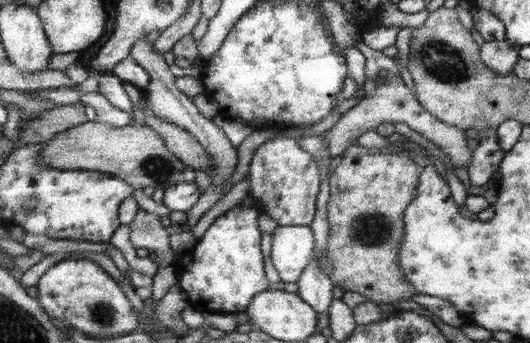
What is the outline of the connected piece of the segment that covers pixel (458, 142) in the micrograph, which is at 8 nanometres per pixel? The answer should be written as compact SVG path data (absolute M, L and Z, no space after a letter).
M389 70L385 79L380 84L377 82L373 92L364 94L363 98L343 113L333 127L325 133L324 142L326 143L327 151L331 158L330 161L332 161L336 155L345 151L349 143L353 144L357 137L368 130L373 131L374 128L381 125L381 123L387 122L393 124L405 123L411 131L416 132L416 134L422 136L427 141L435 144L443 153L446 153L453 167L467 168L472 158L472 150L467 148L467 139L464 131L441 123L436 117L427 113L413 97L414 95L411 94L411 91L403 84L403 80L400 79L398 73L394 70Z

